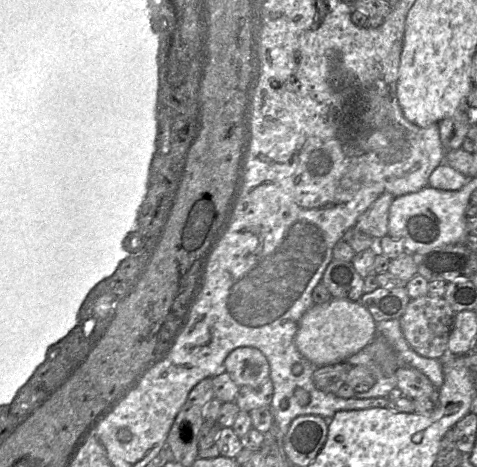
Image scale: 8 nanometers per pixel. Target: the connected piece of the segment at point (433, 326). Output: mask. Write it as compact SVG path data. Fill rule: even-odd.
M422 296L410 300L399 321L402 334L412 350L425 358L440 359L447 353L454 316L455 312L443 297Z

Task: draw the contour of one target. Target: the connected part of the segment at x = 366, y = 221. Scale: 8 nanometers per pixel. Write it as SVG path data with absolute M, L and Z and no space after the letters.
M391 193L381 194L357 219L354 228L373 238L388 234L390 206L394 200Z

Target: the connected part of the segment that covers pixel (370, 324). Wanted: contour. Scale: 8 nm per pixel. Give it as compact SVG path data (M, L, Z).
M333 299L313 304L301 317L295 336L298 351L316 367L345 361L361 351L376 336L376 324L370 312L359 303Z

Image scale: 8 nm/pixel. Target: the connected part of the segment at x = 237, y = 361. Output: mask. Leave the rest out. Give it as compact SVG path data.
M239 347L224 361L223 370L238 385L257 387L270 379L270 366L265 355L253 347Z

